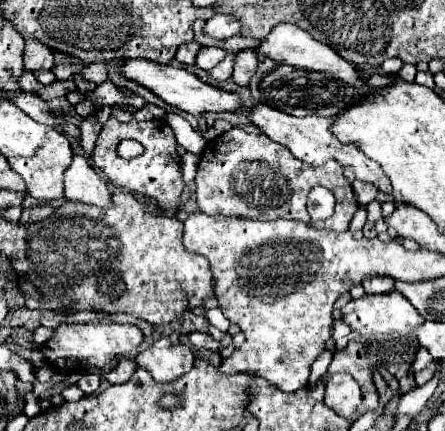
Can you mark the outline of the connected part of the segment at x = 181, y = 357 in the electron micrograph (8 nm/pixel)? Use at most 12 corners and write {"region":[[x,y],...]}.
{"region":[[187,345],[145,349],[135,363],[157,383],[169,383],[193,367]]}

